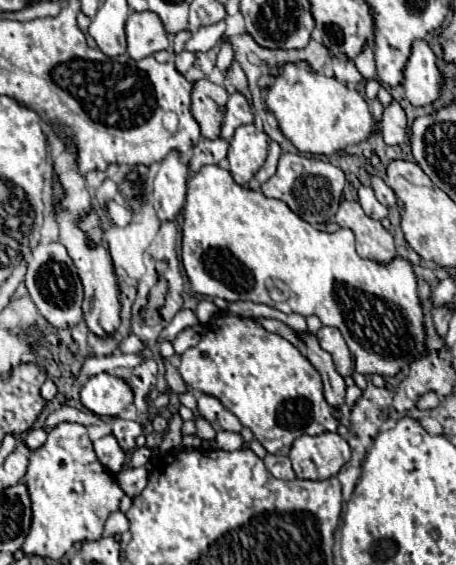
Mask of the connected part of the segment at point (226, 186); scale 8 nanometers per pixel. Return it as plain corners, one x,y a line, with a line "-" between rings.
216,164
204,166
190,176
182,216
182,264
196,294
210,298
218,296
228,302
262,302
284,314
316,314
322,324
342,332
350,352
356,356
356,370
364,376
396,376
414,358
424,354
422,306
416,290
416,276
408,260
400,256
390,264
362,260
356,254
352,230
340,228
334,234
320,232
296,216
282,200
266,198
262,192
238,186
232,174

